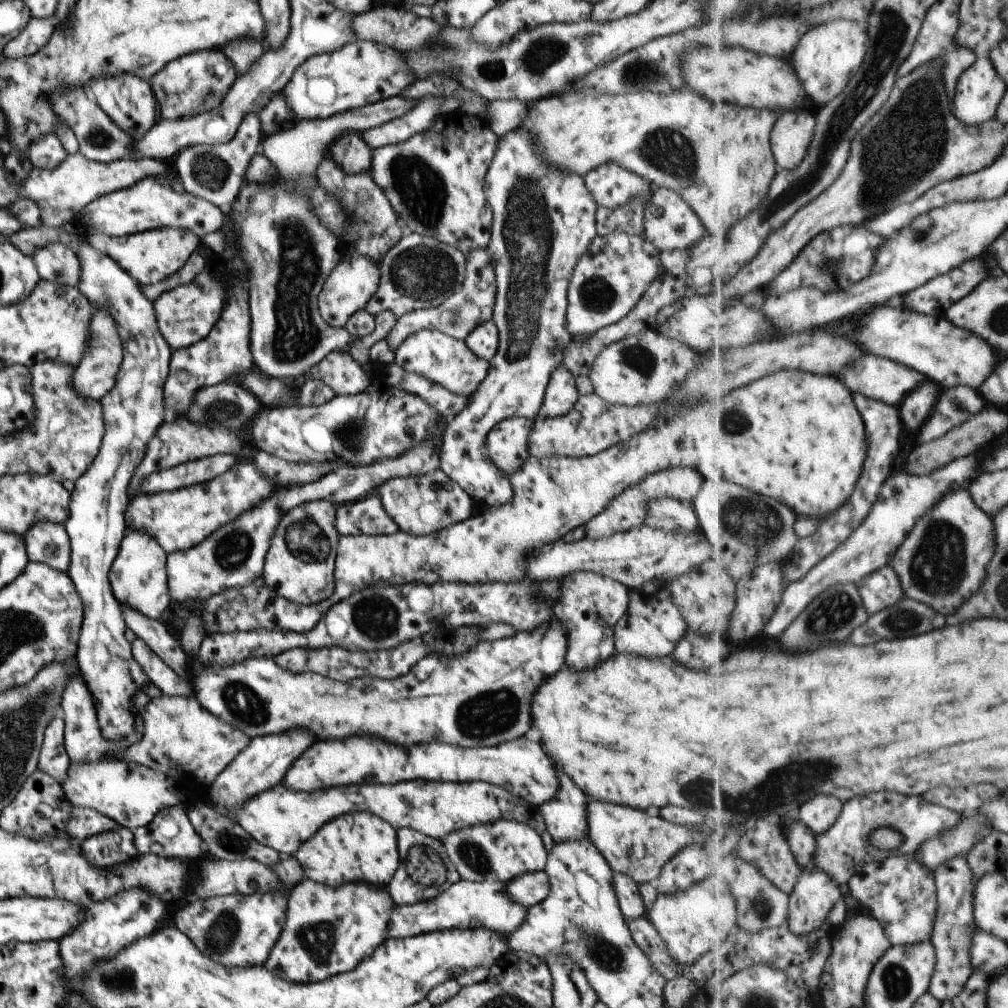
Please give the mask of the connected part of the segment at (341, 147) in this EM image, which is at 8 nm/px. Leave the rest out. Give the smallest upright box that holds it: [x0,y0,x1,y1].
[329,132,373,174]

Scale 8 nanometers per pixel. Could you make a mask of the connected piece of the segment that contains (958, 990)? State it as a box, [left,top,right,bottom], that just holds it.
[931,856,980,1006]

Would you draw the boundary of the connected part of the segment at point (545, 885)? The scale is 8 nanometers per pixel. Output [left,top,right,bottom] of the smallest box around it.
[506,871,551,908]

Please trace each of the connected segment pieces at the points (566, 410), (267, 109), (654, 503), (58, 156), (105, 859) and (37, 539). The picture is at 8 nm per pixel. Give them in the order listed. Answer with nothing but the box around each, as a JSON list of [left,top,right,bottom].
[[533,363,579,420],[259,92,298,137],[644,498,700,532],[26,134,68,170],[81,826,138,868],[23,522,71,572]]

